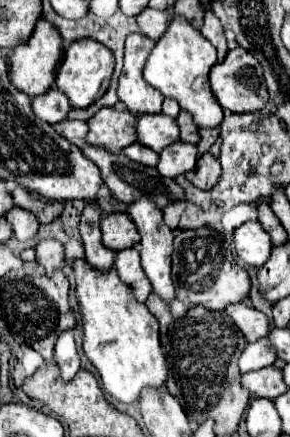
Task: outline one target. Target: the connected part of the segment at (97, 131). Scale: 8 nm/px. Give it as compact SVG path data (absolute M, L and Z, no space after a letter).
M109 106L101 108L87 124L89 124L89 134L87 134L85 140L91 142L91 144L105 146L111 154L119 154L125 146L129 146L129 144L133 144L137 140L137 116L131 114L129 110L119 112L119 110L109 108Z

